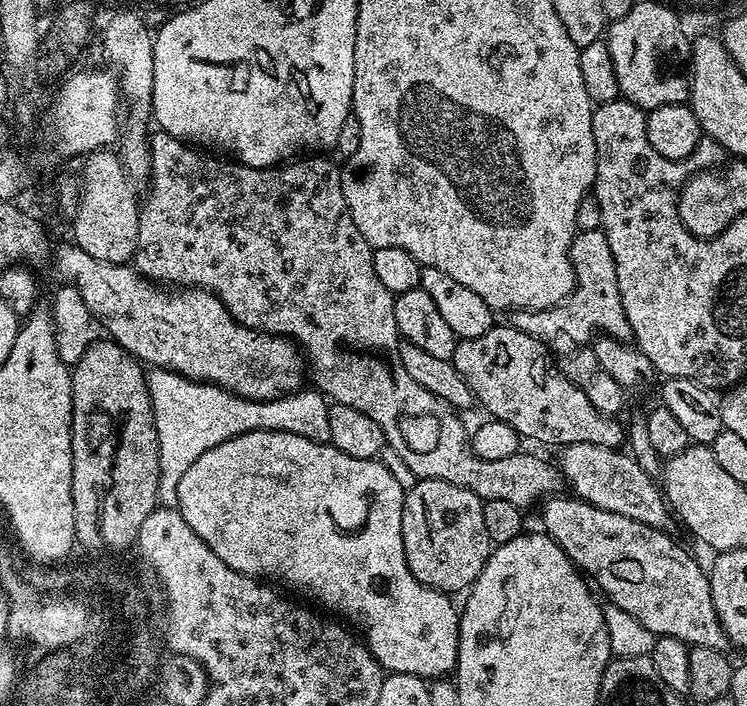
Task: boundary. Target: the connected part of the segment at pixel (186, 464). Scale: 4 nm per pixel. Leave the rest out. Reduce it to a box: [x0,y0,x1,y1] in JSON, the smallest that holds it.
[147,368,326,507]

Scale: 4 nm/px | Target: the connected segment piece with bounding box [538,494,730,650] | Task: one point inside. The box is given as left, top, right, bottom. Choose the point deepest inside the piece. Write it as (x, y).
(645, 571)

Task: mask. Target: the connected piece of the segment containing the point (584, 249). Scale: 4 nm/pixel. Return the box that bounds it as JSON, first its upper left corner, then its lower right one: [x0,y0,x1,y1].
[510,231,631,354]

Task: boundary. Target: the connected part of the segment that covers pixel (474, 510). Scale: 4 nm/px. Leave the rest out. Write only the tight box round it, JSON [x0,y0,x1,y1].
[402,479,494,593]

